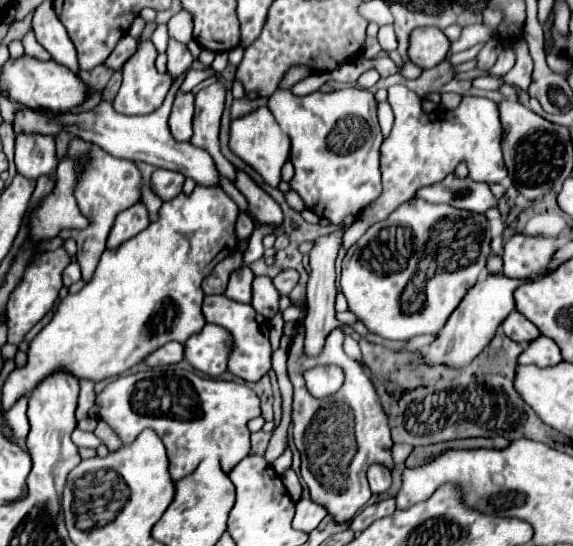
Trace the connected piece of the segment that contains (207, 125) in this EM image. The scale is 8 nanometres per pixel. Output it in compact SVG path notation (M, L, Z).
M219 82L203 88L195 96L195 118L193 118L191 144L207 150L217 162L217 170L235 184L237 168L231 162L227 162L223 154L219 152L219 120L223 114L223 104L225 104L225 88Z

